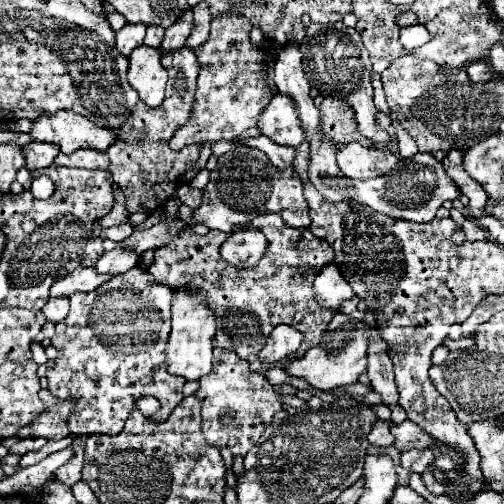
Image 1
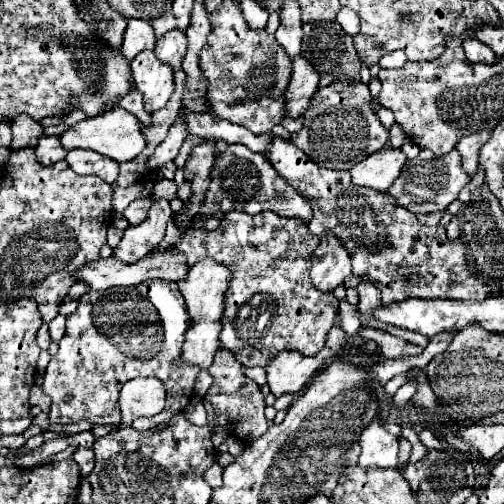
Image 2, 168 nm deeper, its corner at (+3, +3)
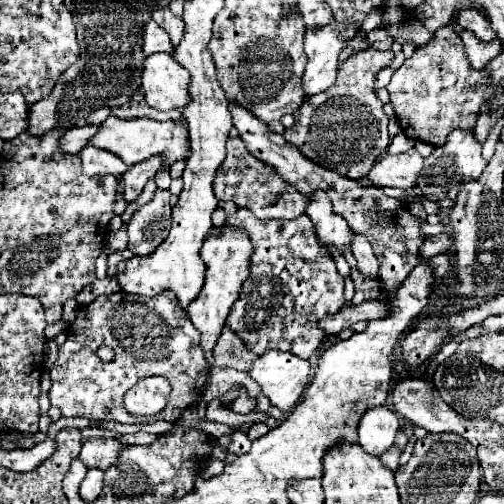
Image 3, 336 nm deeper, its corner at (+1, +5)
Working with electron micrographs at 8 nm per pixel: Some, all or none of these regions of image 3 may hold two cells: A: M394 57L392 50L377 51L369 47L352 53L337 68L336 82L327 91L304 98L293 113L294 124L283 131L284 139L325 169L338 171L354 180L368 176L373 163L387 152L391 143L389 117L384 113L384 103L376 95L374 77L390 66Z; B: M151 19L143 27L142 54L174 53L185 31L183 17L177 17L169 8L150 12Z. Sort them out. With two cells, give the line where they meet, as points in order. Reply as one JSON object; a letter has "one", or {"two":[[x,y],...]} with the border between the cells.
{"A":"one","B":{"two":[[151,19],[165,32],[169,41],[175,47]]}}

